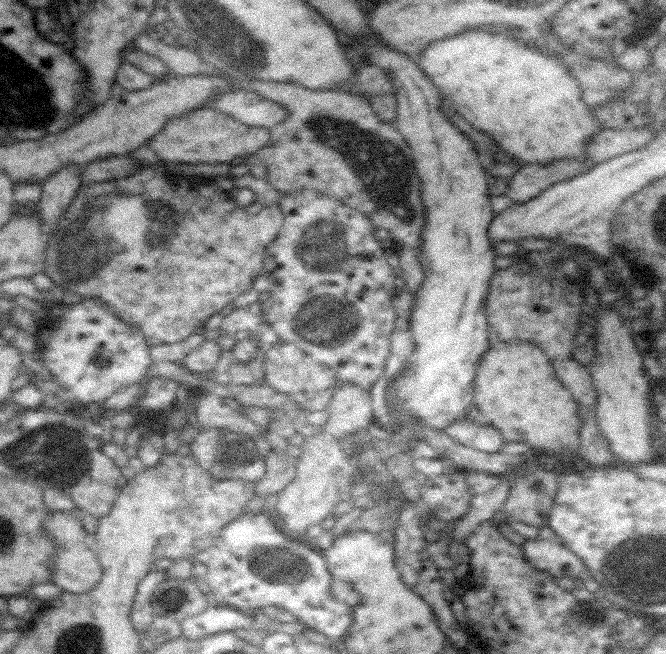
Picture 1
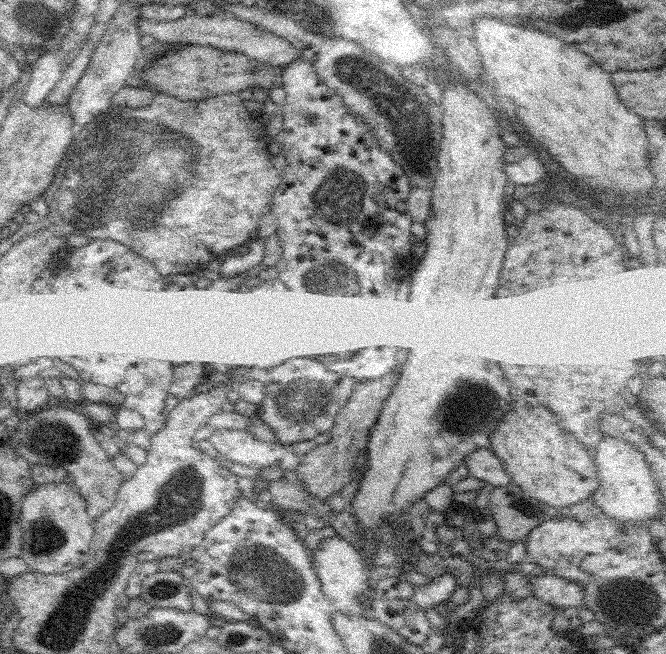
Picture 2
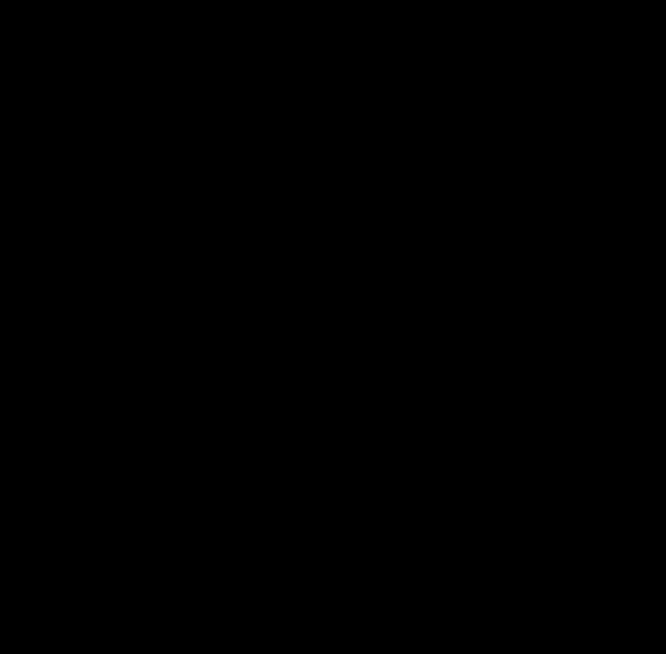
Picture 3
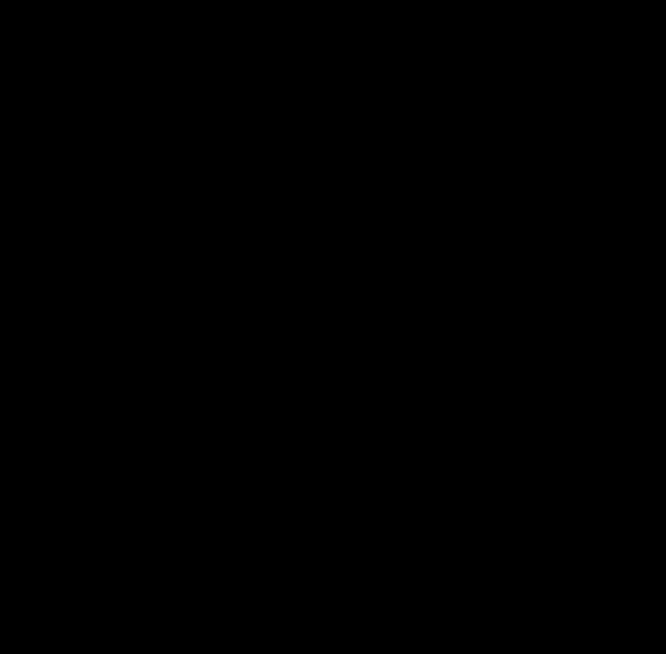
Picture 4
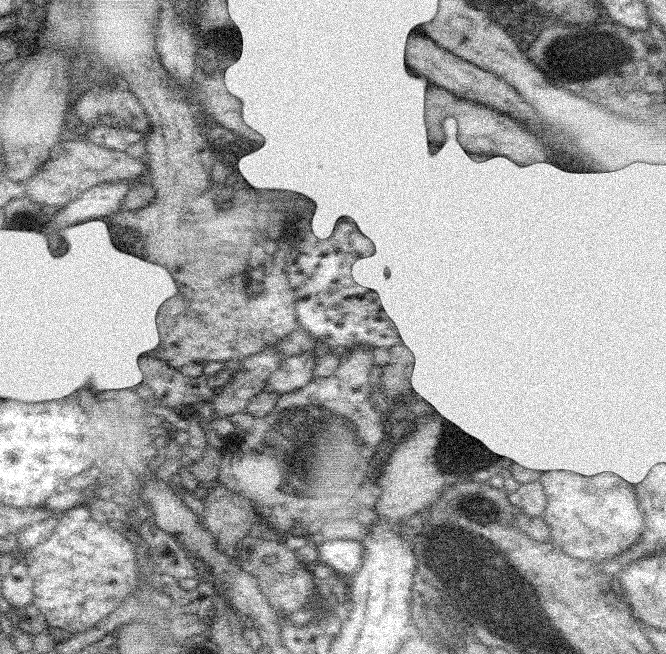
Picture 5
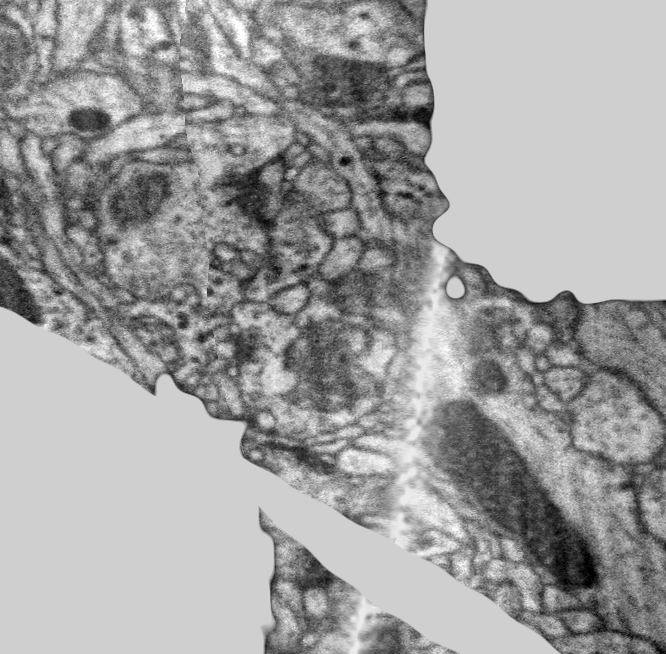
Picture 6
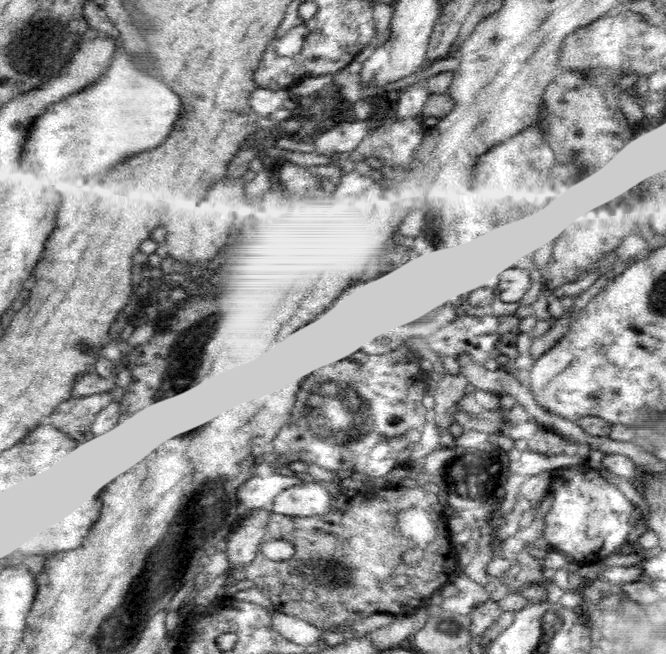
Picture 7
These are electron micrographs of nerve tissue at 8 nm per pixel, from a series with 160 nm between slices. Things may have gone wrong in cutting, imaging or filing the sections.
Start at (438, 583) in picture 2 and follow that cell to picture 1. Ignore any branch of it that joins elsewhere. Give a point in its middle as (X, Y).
(483, 507)

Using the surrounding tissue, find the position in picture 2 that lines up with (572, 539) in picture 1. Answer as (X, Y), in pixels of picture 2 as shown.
(558, 569)

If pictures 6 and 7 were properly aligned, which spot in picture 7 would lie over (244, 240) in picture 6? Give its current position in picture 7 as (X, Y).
(401, 243)

